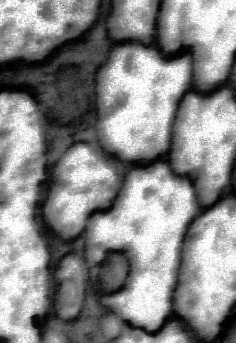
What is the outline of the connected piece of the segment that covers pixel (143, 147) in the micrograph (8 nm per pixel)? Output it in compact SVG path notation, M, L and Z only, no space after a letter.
M117 42L109 50L107 62L99 66L95 78L95 102L97 102L97 138L105 152L117 156L123 162L135 164L135 160L151 160L151 156L163 156L171 146L171 124L175 120L175 108L183 98L183 92L191 88L191 52L183 50L175 56L165 56L155 44L141 42Z

